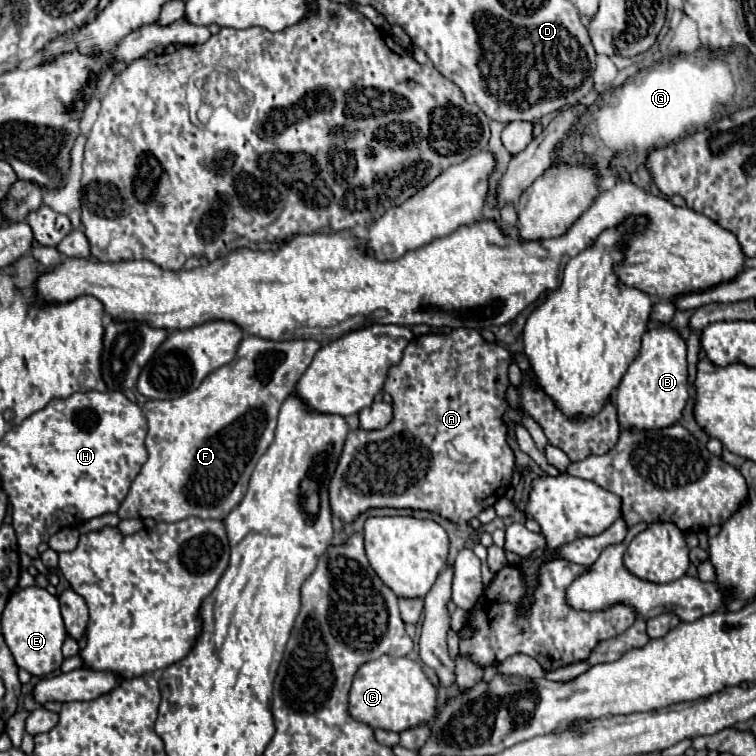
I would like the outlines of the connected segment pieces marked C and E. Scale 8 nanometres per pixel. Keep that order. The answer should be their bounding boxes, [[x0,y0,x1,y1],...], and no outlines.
[[348,656,436,732],[2,586,68,678]]

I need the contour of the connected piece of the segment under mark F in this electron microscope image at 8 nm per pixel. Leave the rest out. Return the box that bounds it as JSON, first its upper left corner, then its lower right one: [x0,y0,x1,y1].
[118,336,320,522]

